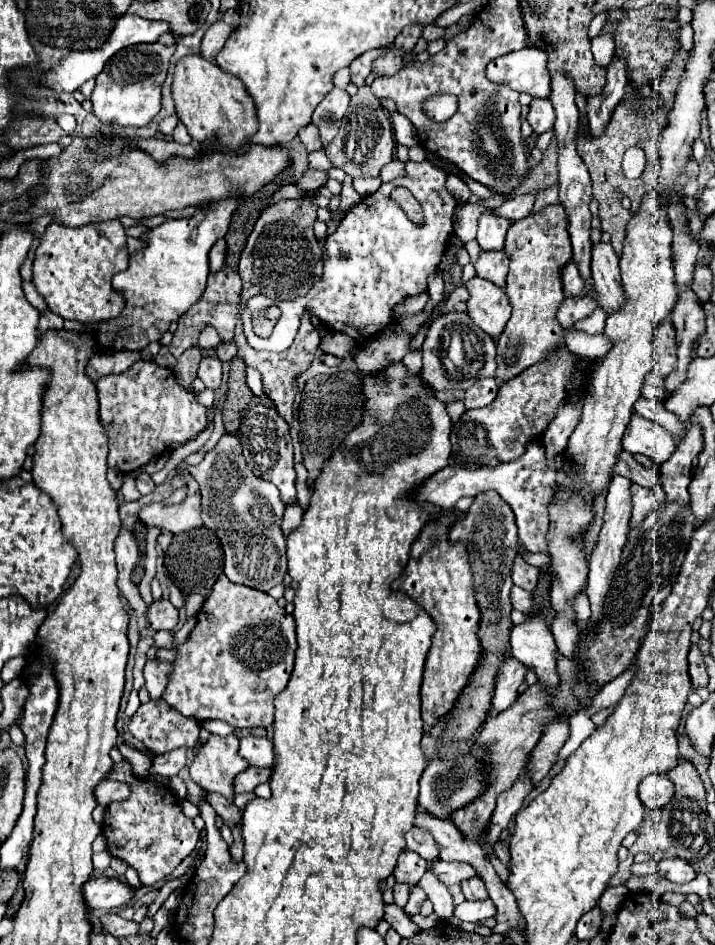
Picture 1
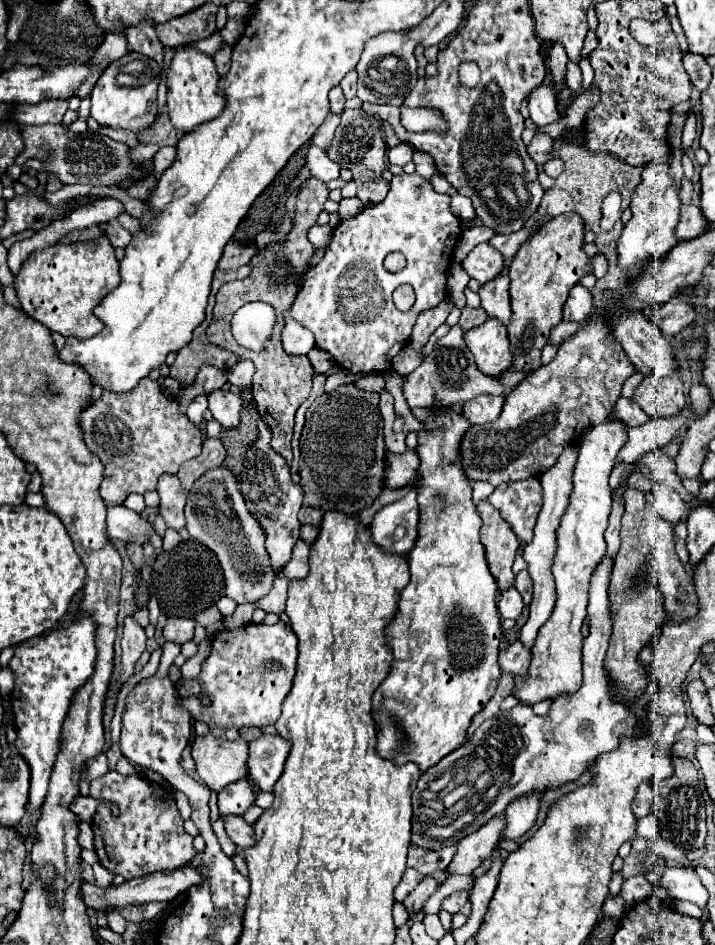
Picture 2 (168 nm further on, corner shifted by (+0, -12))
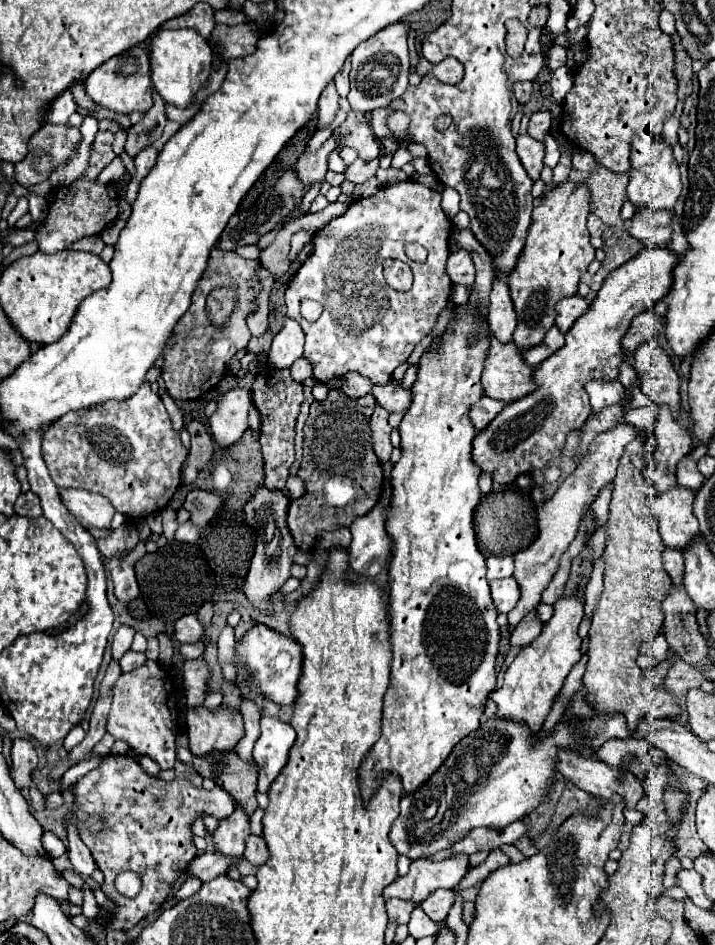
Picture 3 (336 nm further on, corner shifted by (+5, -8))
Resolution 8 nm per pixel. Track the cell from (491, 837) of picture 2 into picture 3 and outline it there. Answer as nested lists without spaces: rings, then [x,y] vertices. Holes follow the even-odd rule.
[[[459,854],[455,858],[437,862],[437,860],[419,860],[411,862],[411,870],[407,876],[395,880],[383,890],[383,898],[401,898],[411,900],[413,904],[421,904],[439,888],[455,888],[459,880],[467,872],[467,854]]]

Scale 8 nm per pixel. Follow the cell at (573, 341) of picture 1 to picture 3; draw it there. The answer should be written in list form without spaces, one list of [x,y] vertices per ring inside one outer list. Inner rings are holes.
[[[393,380],[387,386],[373,386],[371,396],[387,412],[405,412],[407,406],[411,404],[411,392],[403,390],[401,384]]]

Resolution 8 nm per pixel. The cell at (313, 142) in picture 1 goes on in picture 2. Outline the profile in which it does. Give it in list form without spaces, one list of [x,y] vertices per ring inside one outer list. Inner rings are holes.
[[[310,146],[308,150],[308,156],[306,156],[306,166],[310,170],[310,174],[322,182],[330,182],[330,180],[336,180],[340,176],[340,166],[334,164],[326,150],[318,148],[318,146]]]

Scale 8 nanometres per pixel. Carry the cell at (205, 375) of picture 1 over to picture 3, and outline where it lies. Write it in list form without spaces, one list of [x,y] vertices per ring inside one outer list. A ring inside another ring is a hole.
[[[237,388],[227,394],[219,394],[217,404],[219,404],[217,412],[209,418],[211,432],[213,432],[215,442],[221,448],[229,448],[249,428],[247,414],[253,404],[253,396],[251,396],[251,390]]]

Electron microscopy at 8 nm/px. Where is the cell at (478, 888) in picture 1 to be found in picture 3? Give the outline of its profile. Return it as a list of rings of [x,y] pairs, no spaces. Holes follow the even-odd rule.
[[[435,890],[435,894],[431,894],[425,902],[421,902],[421,910],[433,920],[433,922],[445,922],[451,906],[453,906],[455,894],[453,890]]]

